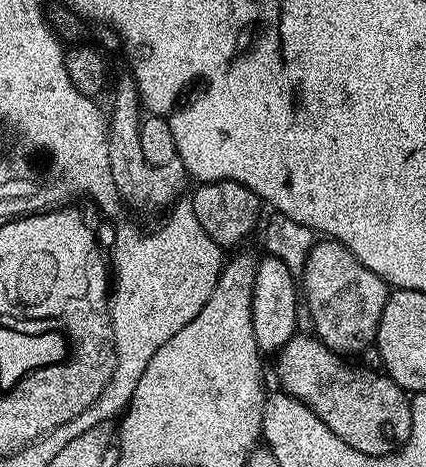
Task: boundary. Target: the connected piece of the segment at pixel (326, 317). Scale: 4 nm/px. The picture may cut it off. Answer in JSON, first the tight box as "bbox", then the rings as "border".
{"bbox":[299,239,390,355],"border":[[[332,239],[314,240],[310,253],[306,256],[306,263],[299,272],[299,293],[303,298],[304,312],[305,309],[309,312],[309,321],[314,329],[312,332],[318,341],[322,341],[332,353],[338,355],[359,355],[376,342],[379,319],[390,292],[390,286],[385,284],[383,278],[375,275],[375,271],[363,267],[363,263],[359,263],[359,259],[355,259],[355,255],[347,251],[347,247]]]}

